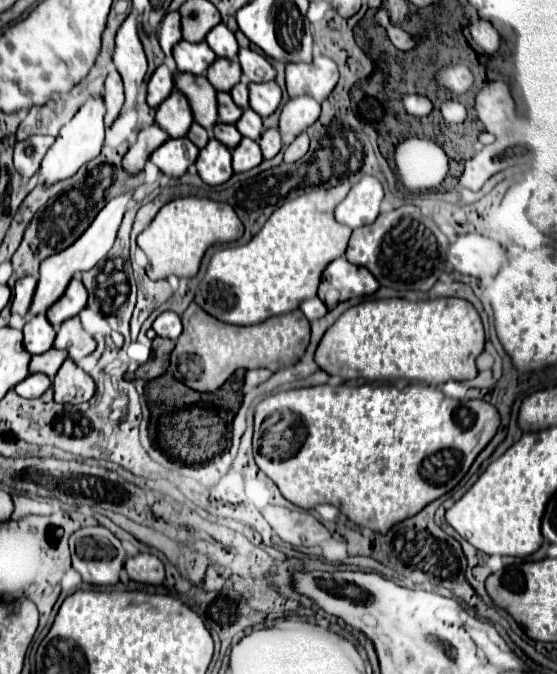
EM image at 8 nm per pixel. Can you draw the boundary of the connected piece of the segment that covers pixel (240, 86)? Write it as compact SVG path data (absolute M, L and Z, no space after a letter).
M238 82L232 90L230 90L232 100L240 106L240 108L248 108L248 82Z

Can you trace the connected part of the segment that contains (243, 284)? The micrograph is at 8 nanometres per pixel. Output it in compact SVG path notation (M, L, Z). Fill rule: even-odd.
M338 184L336 188L296 196L284 202L248 244L214 252L194 302L222 322L250 326L292 312L302 300L314 298L324 266L344 256L352 234L332 216L348 190L350 184Z

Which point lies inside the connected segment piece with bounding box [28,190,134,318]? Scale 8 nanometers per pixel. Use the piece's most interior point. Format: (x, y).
(56, 271)

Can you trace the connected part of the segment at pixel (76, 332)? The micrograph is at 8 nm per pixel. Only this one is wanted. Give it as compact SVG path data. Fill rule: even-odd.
M74 316L60 326L54 346L58 350L66 350L68 356L78 364L84 356L88 356L96 350L96 340L82 328L80 318Z

